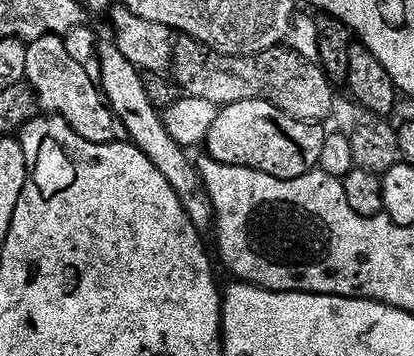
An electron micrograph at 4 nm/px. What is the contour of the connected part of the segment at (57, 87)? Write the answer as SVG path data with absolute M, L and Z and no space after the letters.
M46 34L27 46L25 81L34 90L40 111L63 118L77 136L93 144L116 141L117 119L111 113L92 71L70 59L60 35Z

